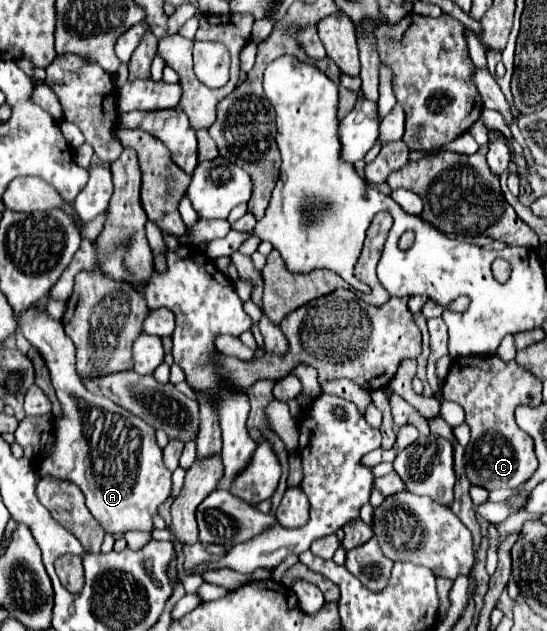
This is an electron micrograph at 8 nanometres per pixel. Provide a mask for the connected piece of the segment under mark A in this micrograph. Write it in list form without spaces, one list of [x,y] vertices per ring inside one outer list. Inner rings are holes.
[[[34,304],[20,312],[18,326],[24,338],[44,358],[56,396],[64,410],[64,418],[56,420],[54,426],[54,452],[50,458],[40,460],[38,476],[50,474],[74,482],[84,492],[86,506],[92,516],[110,534],[126,534],[130,530],[152,532],[152,518],[158,506],[170,498],[172,490],[172,472],[164,466],[162,450],[154,438],[154,428],[112,400],[94,396],[84,388],[80,376],[76,374],[74,344],[66,336],[62,322],[52,320],[48,312]],[[98,418],[102,418],[102,430],[96,428]],[[98,434],[102,438],[102,448]]]

